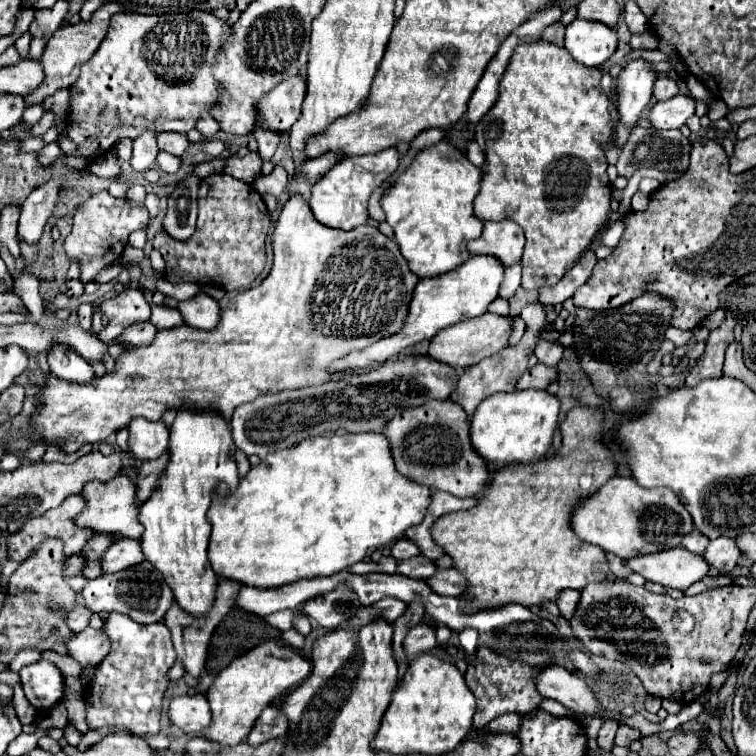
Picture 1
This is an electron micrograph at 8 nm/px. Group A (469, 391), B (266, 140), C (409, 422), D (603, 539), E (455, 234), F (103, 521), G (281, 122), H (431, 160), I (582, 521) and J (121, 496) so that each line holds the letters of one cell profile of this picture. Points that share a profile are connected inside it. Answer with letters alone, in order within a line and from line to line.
A
B
C
D I
E H
F J
G

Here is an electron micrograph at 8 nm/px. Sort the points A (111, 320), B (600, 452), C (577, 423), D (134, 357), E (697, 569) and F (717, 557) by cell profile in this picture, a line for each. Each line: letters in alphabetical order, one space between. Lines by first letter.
A
B C
D
E
F

